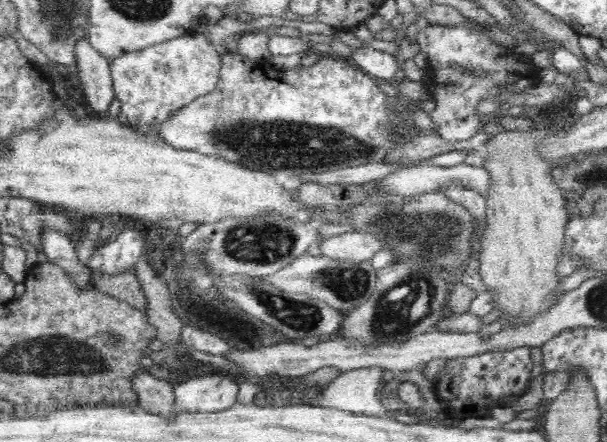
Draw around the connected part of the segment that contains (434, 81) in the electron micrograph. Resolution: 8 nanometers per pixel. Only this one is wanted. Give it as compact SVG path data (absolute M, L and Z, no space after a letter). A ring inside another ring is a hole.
M468 19L463 25L430 25L417 36L419 48L427 60L423 75L430 75L428 82L421 82L429 95L428 100L435 103L434 109L428 115L433 120L437 135L444 141L472 138L486 123L508 116L506 111L515 105L507 102L508 97L530 96L530 90L542 82L541 68L536 67L531 58L522 58L515 48L498 44L487 33L487 26ZM454 64L466 66L470 70L488 70L489 75L476 77L456 71L453 69ZM486 99L496 101L496 112L483 117L477 111L477 106Z

